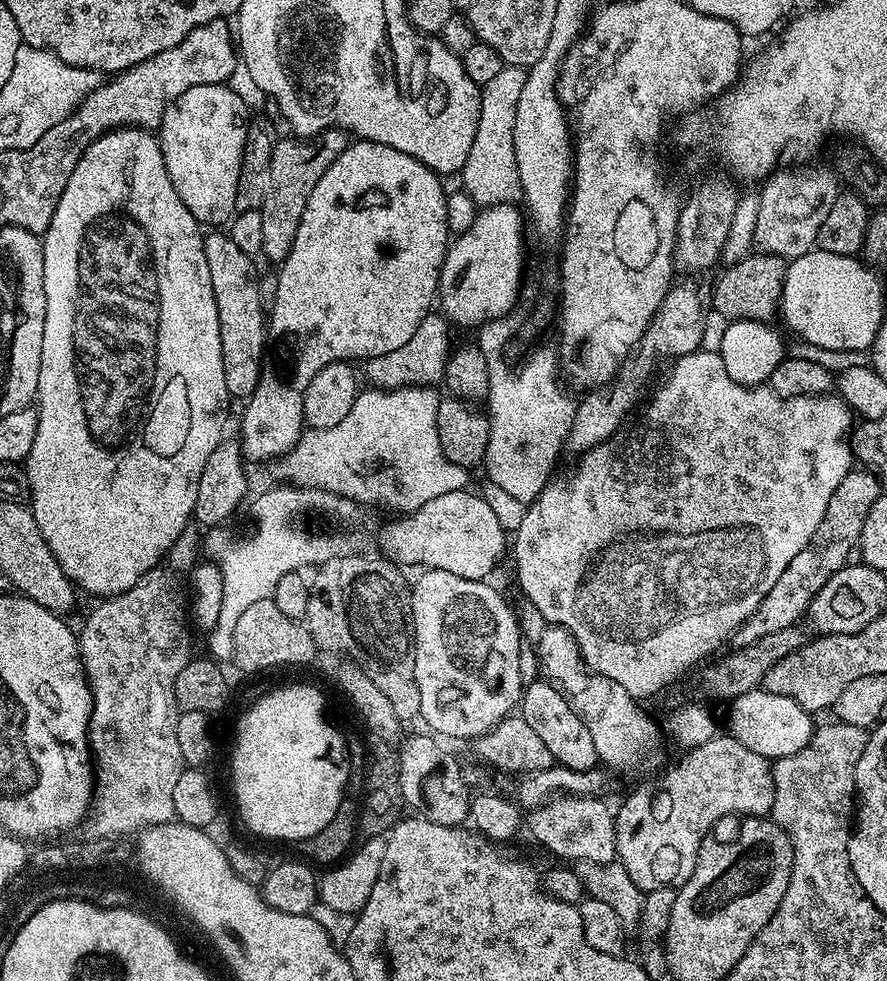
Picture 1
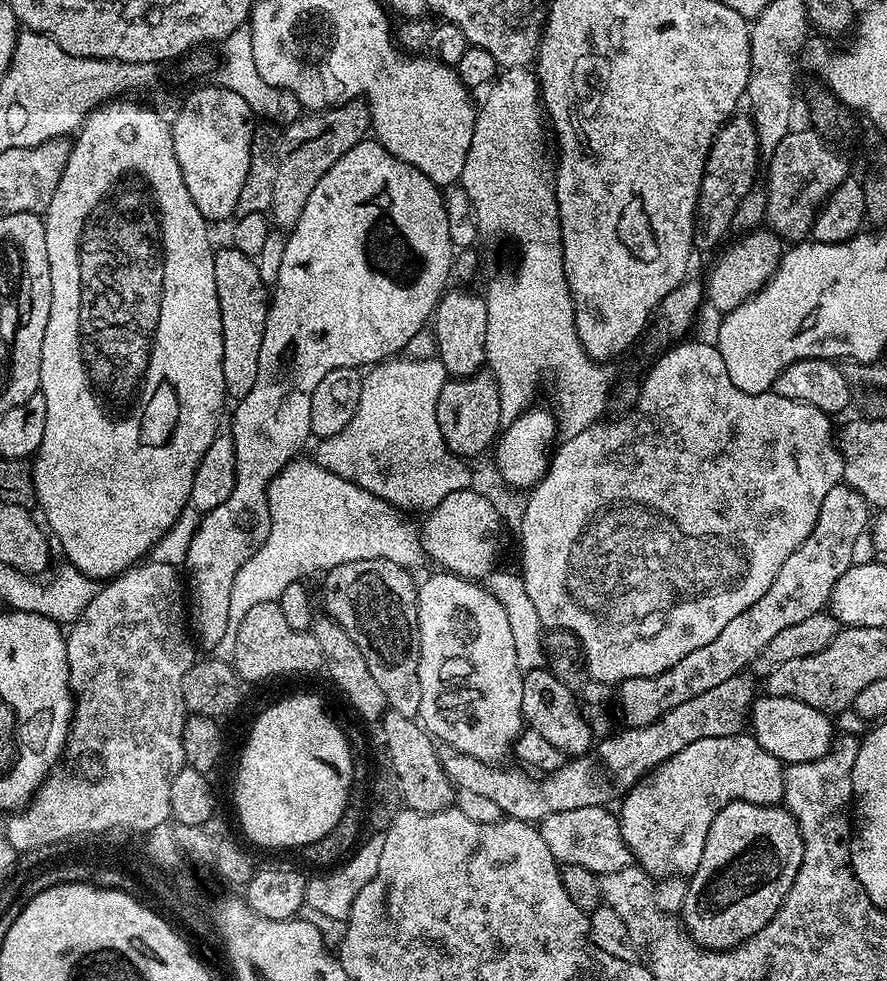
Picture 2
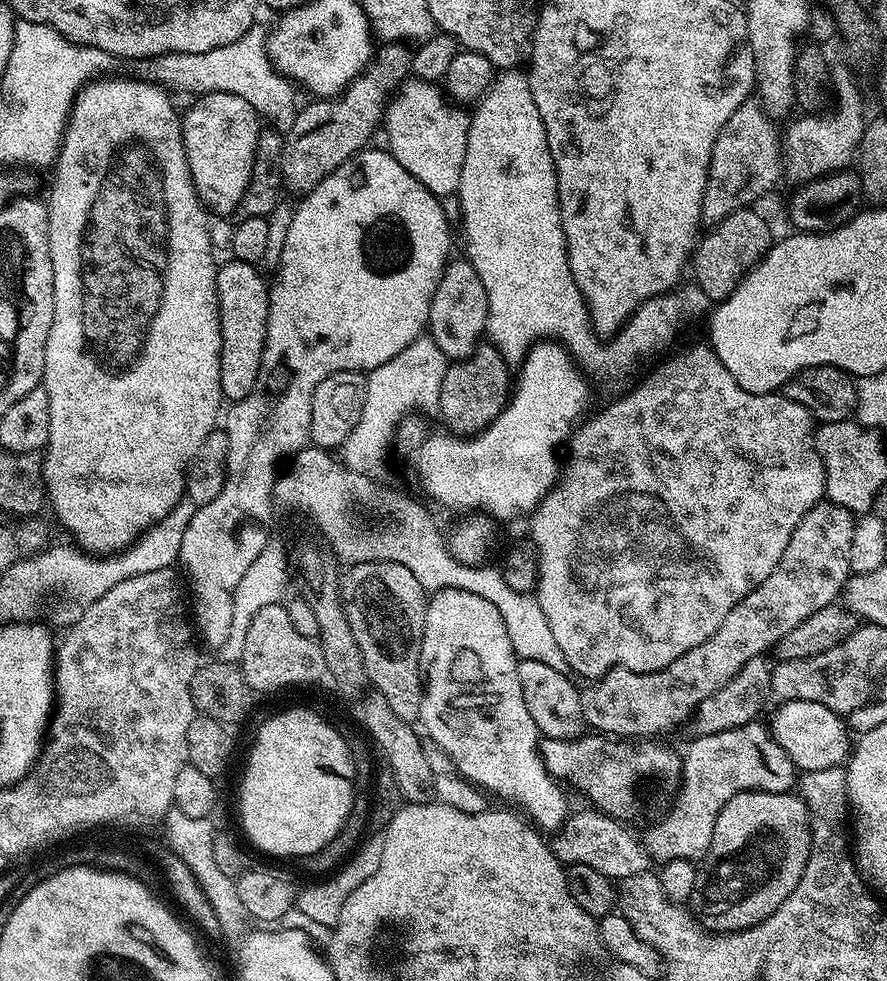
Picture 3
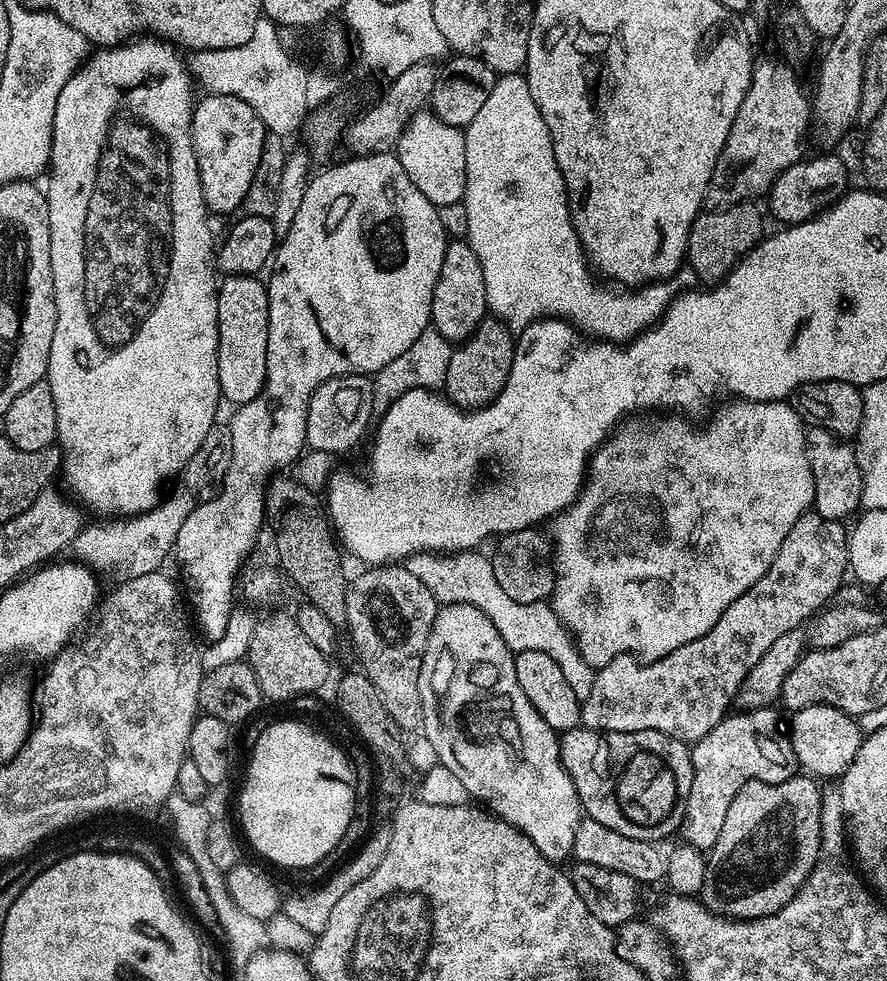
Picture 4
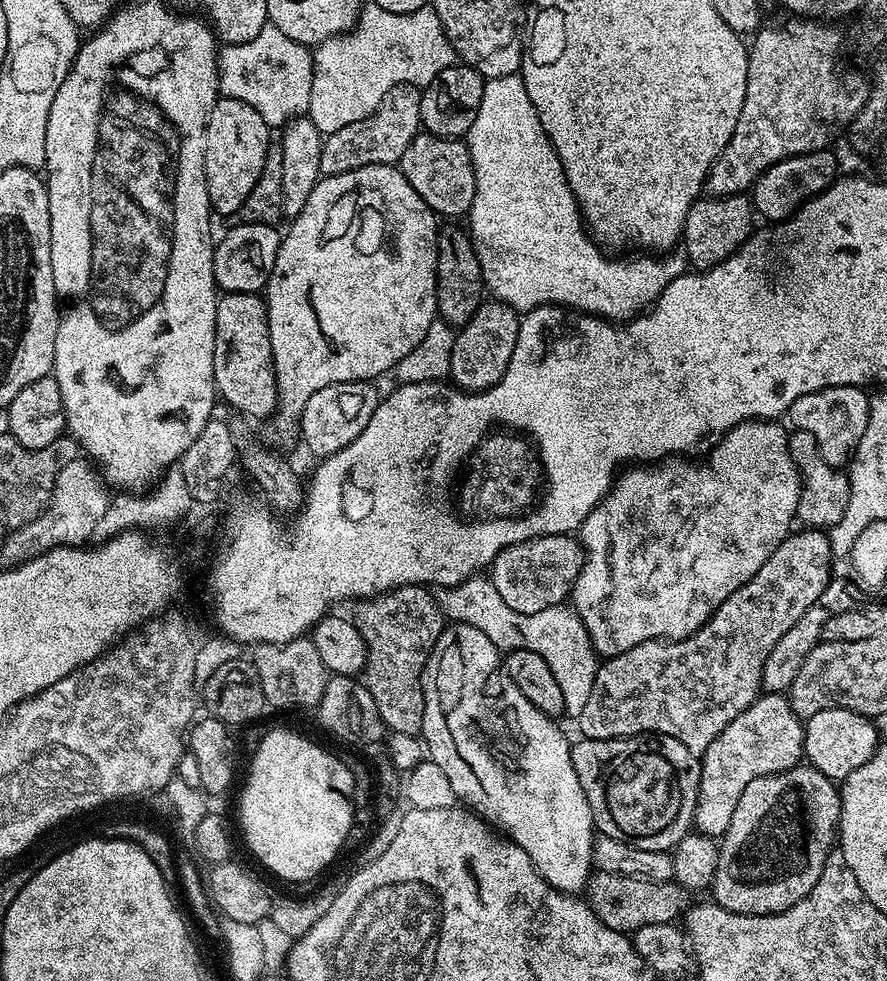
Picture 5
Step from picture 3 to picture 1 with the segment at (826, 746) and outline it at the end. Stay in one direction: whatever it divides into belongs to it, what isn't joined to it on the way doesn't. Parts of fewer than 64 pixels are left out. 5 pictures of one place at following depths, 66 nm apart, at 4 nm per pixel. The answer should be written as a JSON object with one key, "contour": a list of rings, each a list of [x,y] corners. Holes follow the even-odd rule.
{"contour":[[[763,687],[750,690],[731,701],[728,712],[727,735],[732,736],[746,750],[762,754],[768,761],[786,758],[786,754],[798,754],[812,740],[814,731],[813,713],[807,712],[794,698],[782,698],[782,694],[770,694]]]}

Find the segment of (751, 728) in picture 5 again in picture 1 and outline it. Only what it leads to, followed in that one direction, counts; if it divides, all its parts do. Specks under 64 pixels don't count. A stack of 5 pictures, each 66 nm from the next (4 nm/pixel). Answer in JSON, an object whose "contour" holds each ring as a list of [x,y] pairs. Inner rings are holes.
{"contour":[[[717,734],[710,742],[689,748],[677,764],[672,764],[661,776],[640,784],[614,812],[616,822],[616,860],[630,874],[634,886],[645,893],[659,888],[676,888],[694,874],[702,842],[709,839],[712,827],[727,816],[767,817],[774,806],[774,778],[772,764],[762,754],[746,750],[727,734]]]}

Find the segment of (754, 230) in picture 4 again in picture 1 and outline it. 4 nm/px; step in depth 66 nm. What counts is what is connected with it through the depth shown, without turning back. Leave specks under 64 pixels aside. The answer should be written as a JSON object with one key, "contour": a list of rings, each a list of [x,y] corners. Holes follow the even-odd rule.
{"contour":[[[757,251],[742,258],[736,265],[723,269],[720,277],[715,277],[712,286],[712,307],[729,322],[733,320],[758,320],[768,322],[772,315],[780,312],[780,295],[784,292],[784,279],[788,264],[783,256],[770,256]]]}

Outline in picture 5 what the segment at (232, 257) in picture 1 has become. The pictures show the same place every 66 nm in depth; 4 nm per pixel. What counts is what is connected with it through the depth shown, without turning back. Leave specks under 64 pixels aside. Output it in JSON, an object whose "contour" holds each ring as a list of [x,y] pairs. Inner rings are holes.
{"contour":[[[226,292],[217,299],[214,382],[219,399],[237,408],[241,417],[263,421],[275,412],[278,388],[270,350],[268,306],[263,295],[255,292]]]}

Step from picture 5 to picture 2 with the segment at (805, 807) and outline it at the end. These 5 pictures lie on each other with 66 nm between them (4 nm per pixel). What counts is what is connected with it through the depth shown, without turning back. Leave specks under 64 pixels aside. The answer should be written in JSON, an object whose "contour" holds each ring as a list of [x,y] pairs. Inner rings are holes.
{"contour":[[[735,800],[722,806],[710,826],[710,834],[706,834],[702,862],[698,862],[698,870],[694,870],[688,880],[686,902],[679,911],[685,932],[697,946],[710,952],[727,952],[758,934],[758,930],[762,930],[774,914],[778,914],[786,894],[790,894],[790,886],[794,886],[794,878],[798,878],[798,866],[802,866],[803,849],[802,830],[798,822],[780,804]]]}

